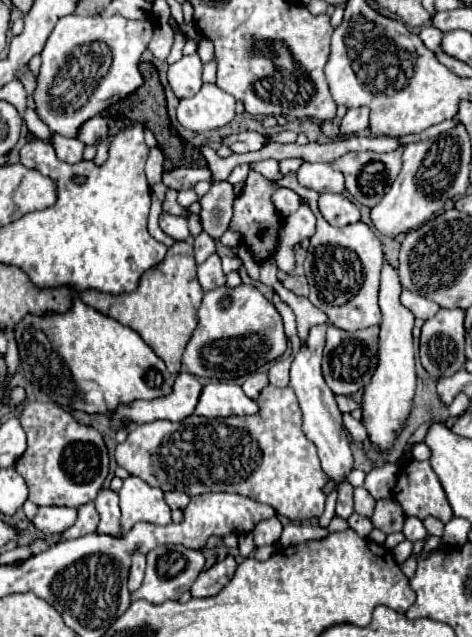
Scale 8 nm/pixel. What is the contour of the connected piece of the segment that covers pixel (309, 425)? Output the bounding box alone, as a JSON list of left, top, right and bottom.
[290,325,354,519]

